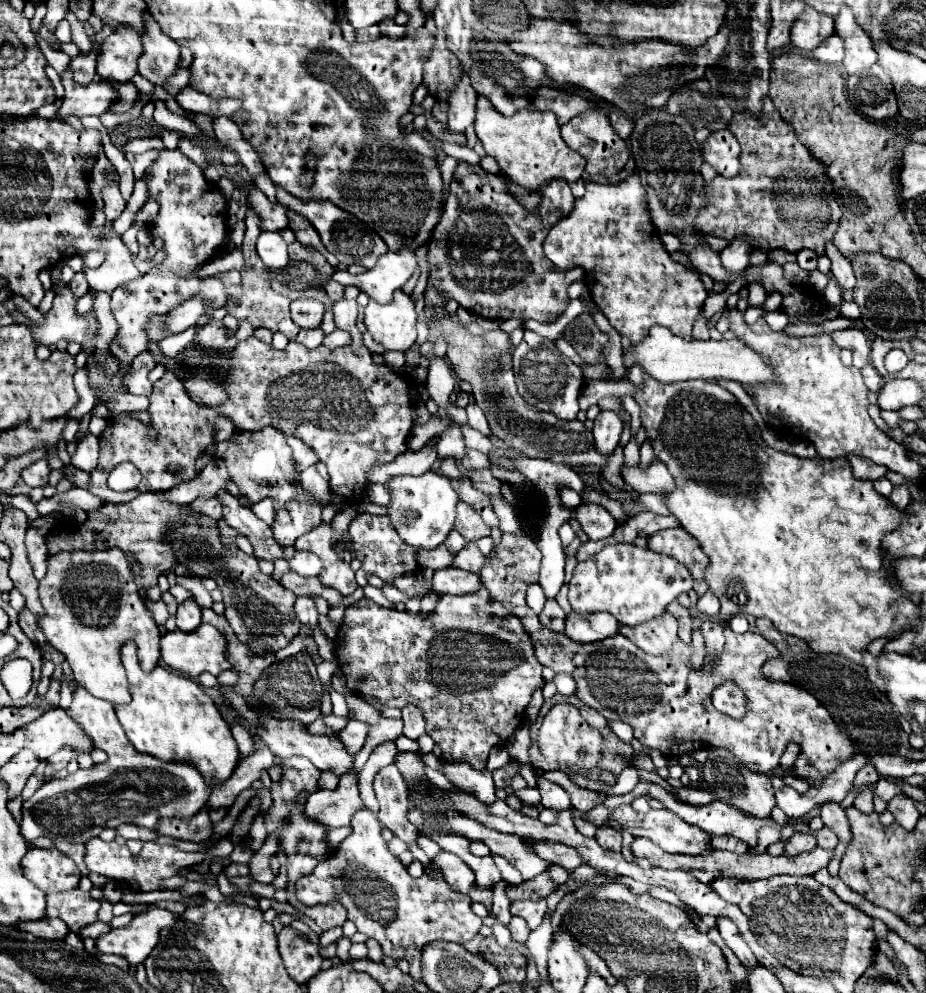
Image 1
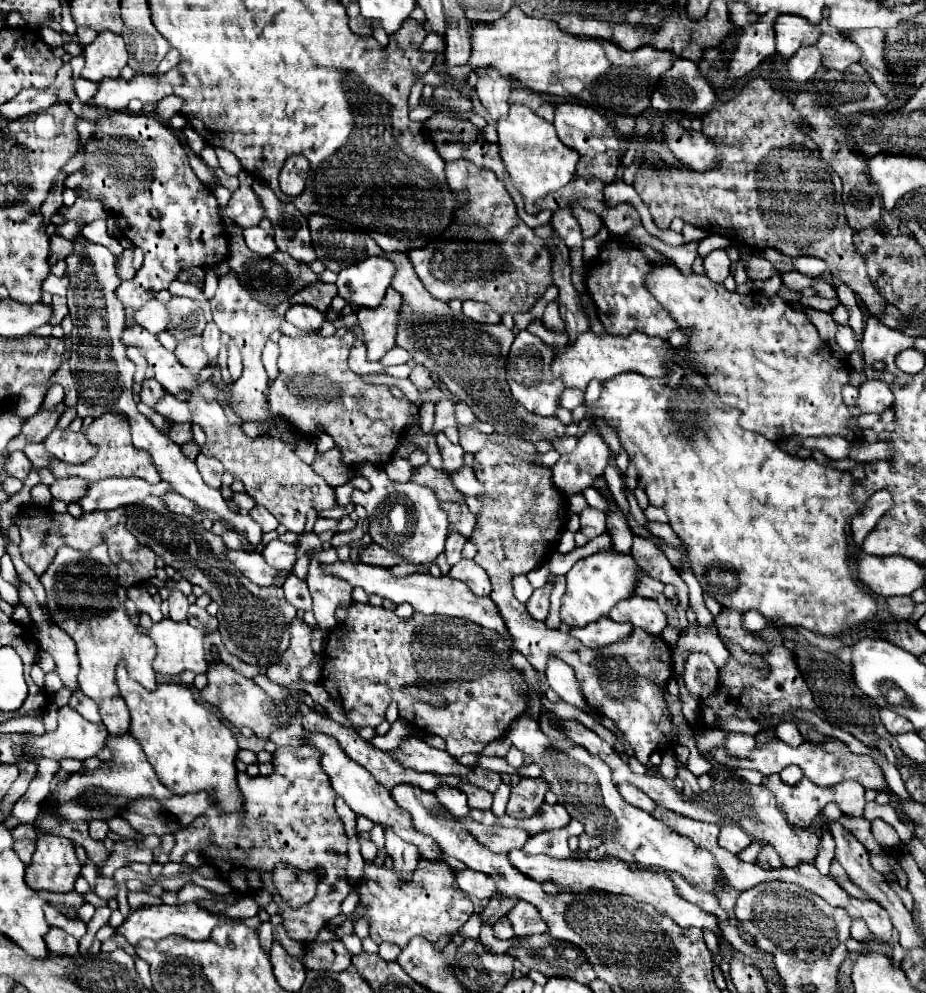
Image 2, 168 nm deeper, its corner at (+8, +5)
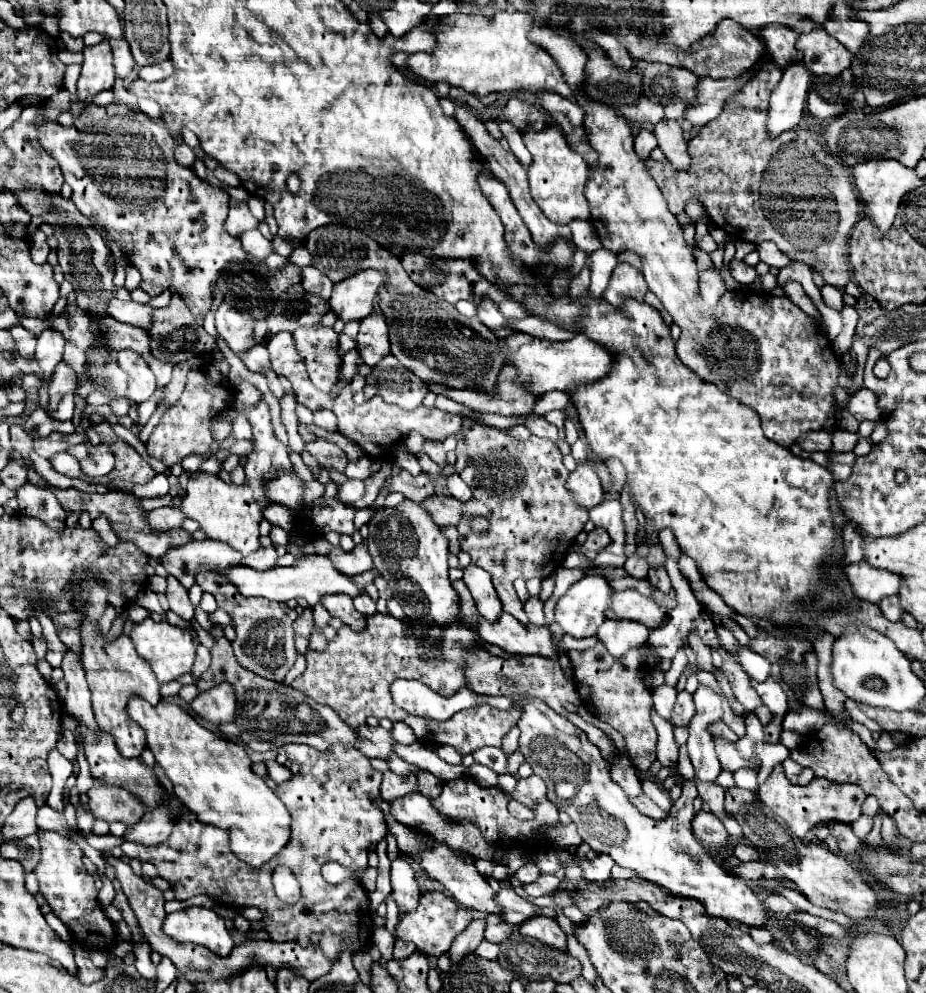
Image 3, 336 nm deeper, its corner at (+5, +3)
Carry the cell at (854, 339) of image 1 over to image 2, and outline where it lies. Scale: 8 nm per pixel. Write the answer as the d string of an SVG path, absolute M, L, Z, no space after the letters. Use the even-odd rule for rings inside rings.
M804 307L804 313L812 321L812 325L818 329L820 337L828 345L832 345L834 343L834 335L836 335L836 323L830 317L830 313L824 313L824 311L818 311L818 309L810 309L810 307Z

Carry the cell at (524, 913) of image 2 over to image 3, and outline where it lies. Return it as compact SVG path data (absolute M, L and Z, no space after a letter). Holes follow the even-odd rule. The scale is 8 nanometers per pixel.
M531 917L531 921L523 921L523 925L519 925L519 933L523 937L533 937L533 939L539 939L547 945L565 949L567 935L557 925L557 921L551 921L549 917Z

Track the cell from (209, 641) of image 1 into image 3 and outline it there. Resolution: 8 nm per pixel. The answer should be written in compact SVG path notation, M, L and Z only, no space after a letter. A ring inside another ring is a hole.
M147 617L145 621L133 625L133 631L129 633L129 637L133 639L137 647L137 653L151 663L151 669L155 671L161 683L169 683L173 679L179 679L185 673L191 673L193 663L195 663L195 643L187 629L169 625L167 621L157 623L151 617Z

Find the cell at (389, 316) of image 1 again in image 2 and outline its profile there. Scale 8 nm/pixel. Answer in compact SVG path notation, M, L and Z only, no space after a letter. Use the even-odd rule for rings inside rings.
M390 287L382 303L374 309L358 309L358 325L364 331L364 345L370 361L380 361L392 347L396 347L400 295Z

